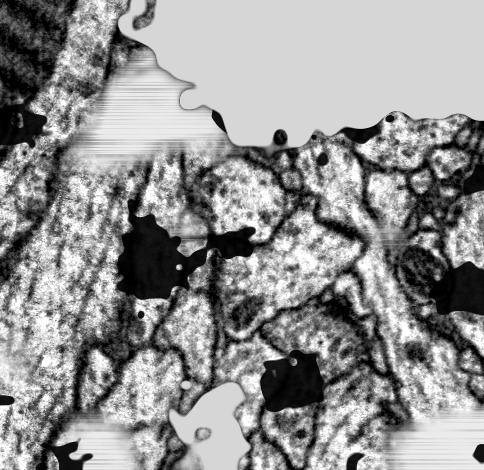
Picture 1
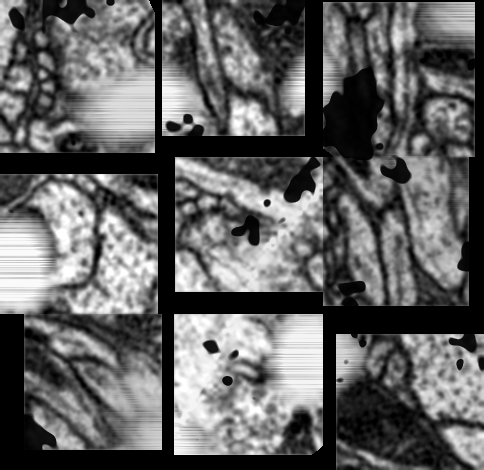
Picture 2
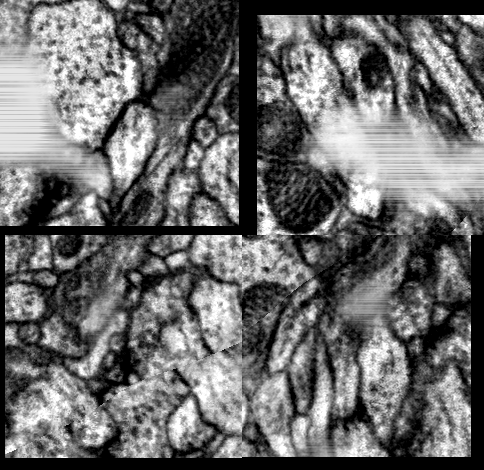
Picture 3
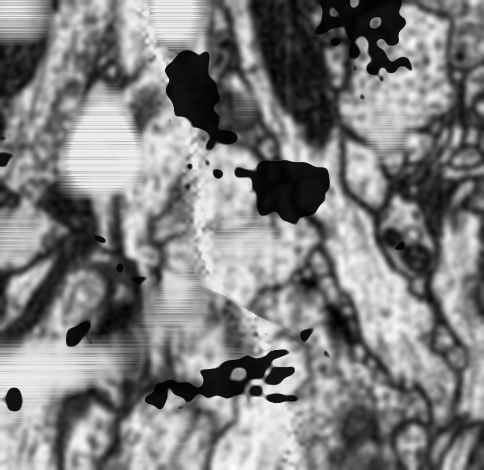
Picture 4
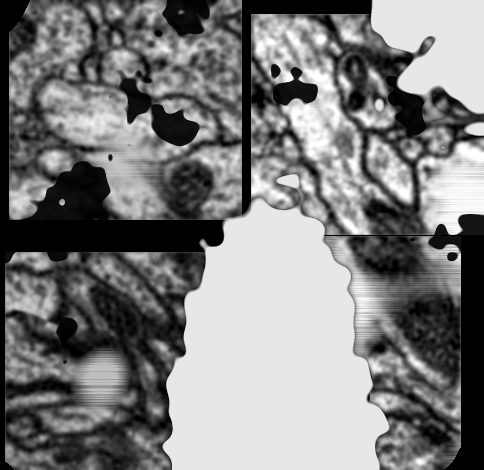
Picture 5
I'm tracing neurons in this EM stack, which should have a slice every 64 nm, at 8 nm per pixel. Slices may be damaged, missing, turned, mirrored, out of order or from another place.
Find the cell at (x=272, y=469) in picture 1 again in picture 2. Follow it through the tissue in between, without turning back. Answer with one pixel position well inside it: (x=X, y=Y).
(x=253, y=344)

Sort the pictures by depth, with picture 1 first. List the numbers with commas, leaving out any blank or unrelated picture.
1, 4, 5, 2, 3

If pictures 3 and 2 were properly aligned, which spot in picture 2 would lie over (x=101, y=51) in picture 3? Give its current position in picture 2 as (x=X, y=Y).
(x=429, y=356)

